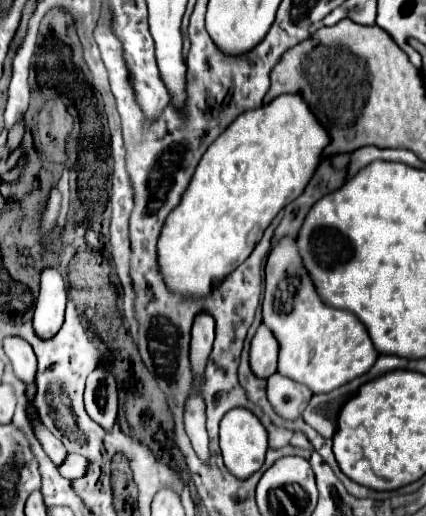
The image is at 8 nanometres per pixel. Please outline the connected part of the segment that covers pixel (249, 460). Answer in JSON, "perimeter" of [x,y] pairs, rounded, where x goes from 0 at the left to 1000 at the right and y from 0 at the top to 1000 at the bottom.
{"perimeter":[[[554,789],[554,793],[535,797],[526,804],[526,812],[516,816],[516,870],[521,870],[531,909],[554,928],[582,928],[620,897],[620,882],[624,882],[624,870],[629,870],[624,831],[615,828],[615,820],[606,816],[606,808],[596,800],[587,800],[582,793]]]}

